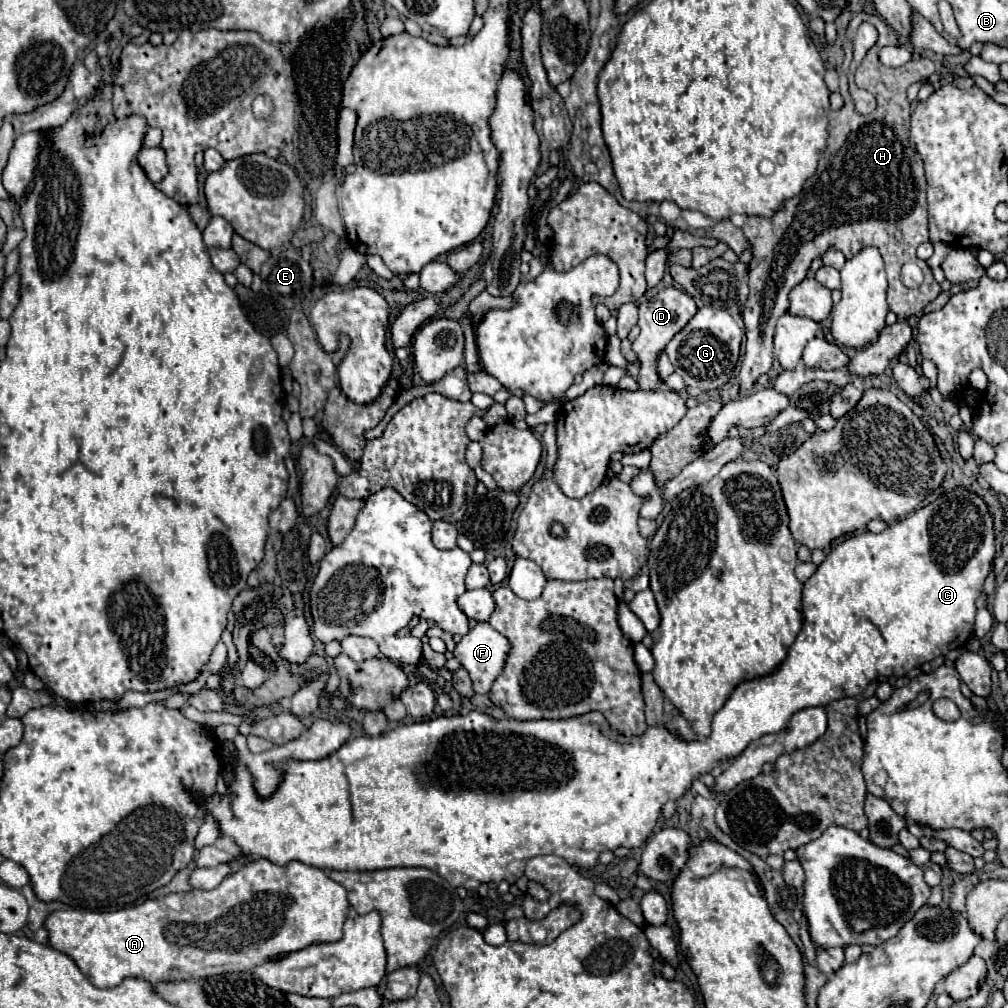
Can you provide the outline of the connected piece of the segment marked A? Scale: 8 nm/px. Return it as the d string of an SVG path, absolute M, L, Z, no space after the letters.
M260 858L230 874L210 892L190 890L182 894L168 894L164 898L150 898L138 906L114 912L56 910L48 916L44 926L52 948L70 956L94 986L112 988L124 978L140 978L156 984L206 978L214 974L220 976L224 972L246 972L312 944L330 944L340 940L346 912L346 890L338 882L330 880L324 870L304 866L302 862L278 866Z

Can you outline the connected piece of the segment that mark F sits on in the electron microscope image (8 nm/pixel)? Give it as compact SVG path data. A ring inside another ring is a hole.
M478 622L456 644L454 658L468 670L476 694L488 694L496 676L504 670L510 650L510 640L504 634L488 622Z

